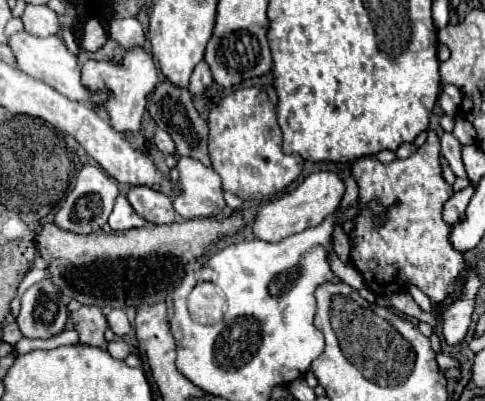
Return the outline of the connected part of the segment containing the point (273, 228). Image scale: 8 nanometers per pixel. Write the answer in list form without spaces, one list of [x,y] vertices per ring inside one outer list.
[[[314,172],[306,176],[296,190],[262,206],[254,218],[252,234],[264,242],[280,242],[292,234],[318,226],[324,222],[324,218],[328,218],[328,214],[336,212],[342,194],[344,194],[344,182],[334,172]]]

